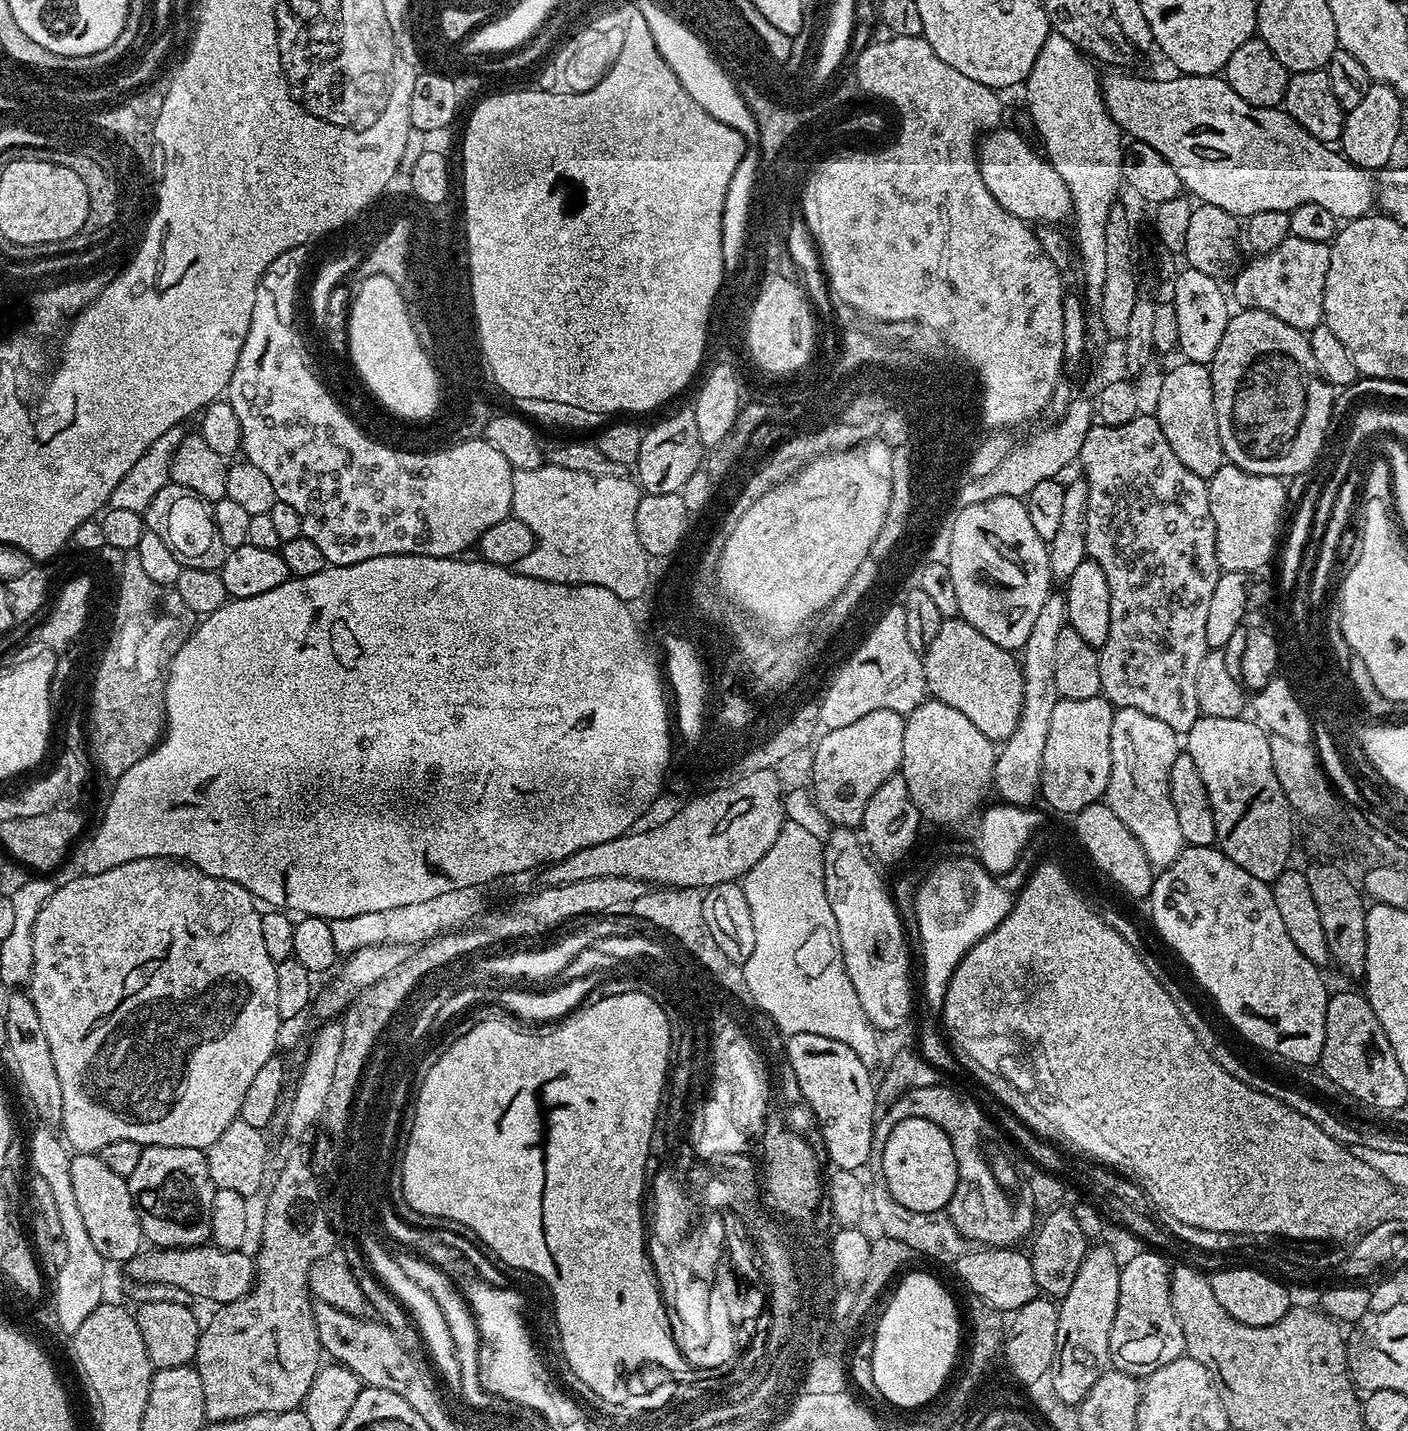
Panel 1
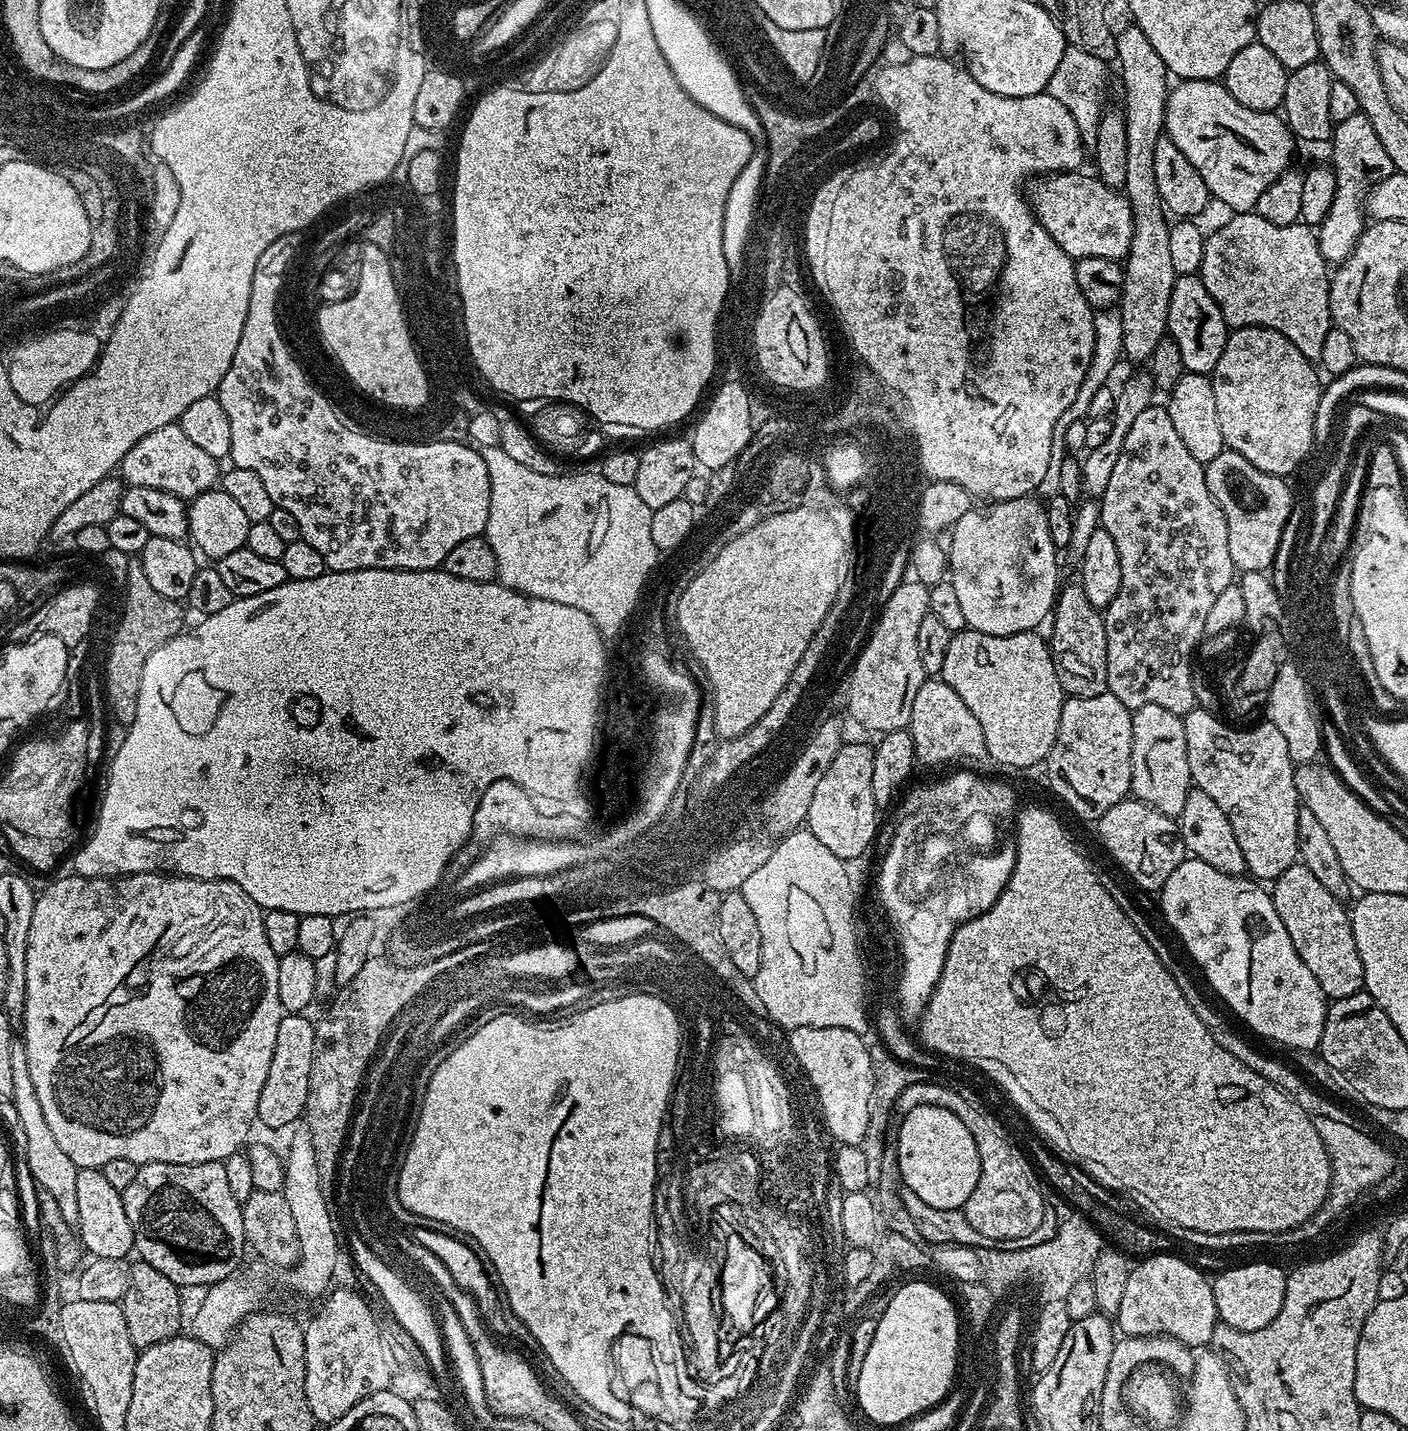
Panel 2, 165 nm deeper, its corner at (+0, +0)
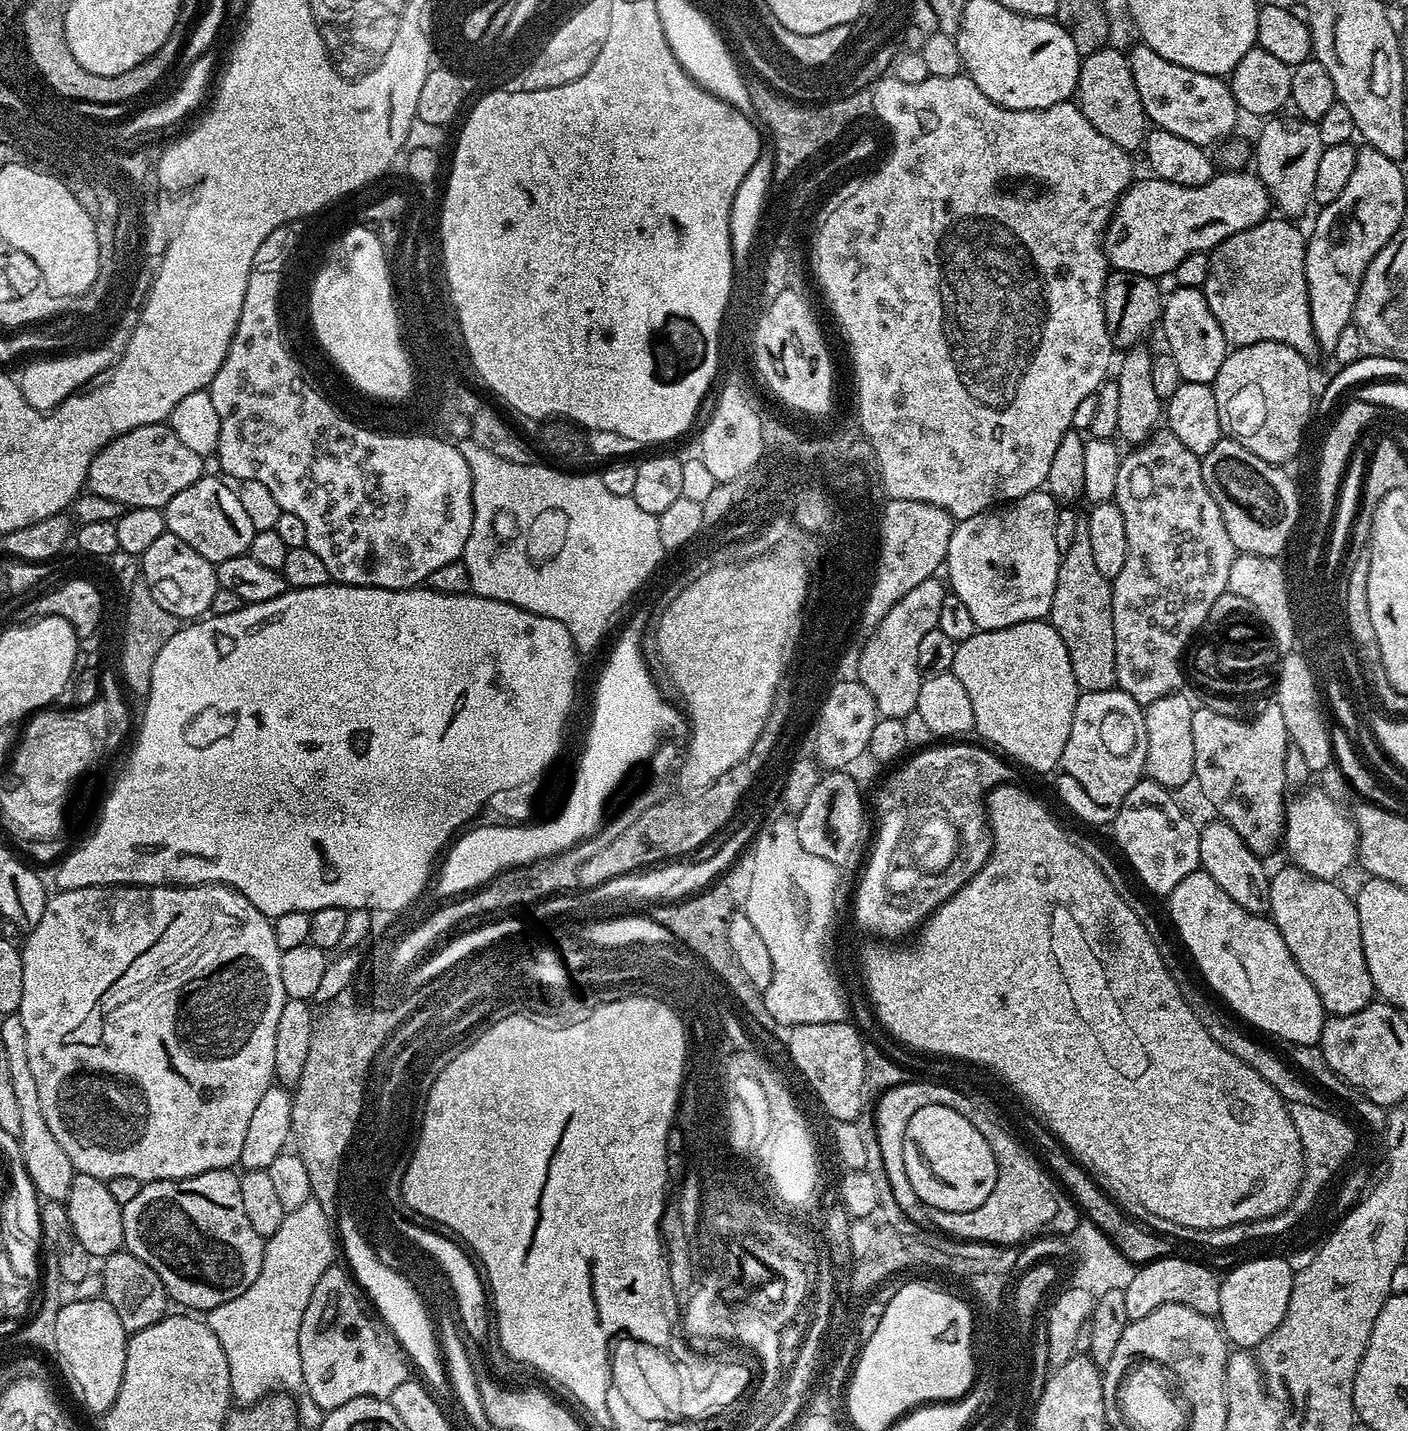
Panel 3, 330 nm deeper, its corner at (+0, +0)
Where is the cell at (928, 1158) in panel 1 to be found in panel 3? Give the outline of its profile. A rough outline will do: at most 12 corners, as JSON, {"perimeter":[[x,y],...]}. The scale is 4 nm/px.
{"perimeter":[[943,1102],[906,1126],[904,1171],[929,1209],[994,1190],[990,1142]]}

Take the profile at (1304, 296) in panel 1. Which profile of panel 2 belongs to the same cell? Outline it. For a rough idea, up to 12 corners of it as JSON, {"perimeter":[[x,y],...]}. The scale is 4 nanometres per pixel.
{"perimeter":[[1255,210],[1208,232],[1198,275],[1233,328],[1319,361],[1334,325],[1317,233]]}

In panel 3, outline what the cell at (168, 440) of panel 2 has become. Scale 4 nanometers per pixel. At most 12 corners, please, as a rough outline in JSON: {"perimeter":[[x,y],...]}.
{"perimeter":[[167,423],[138,426],[90,464],[87,491],[164,509],[204,475]]}

